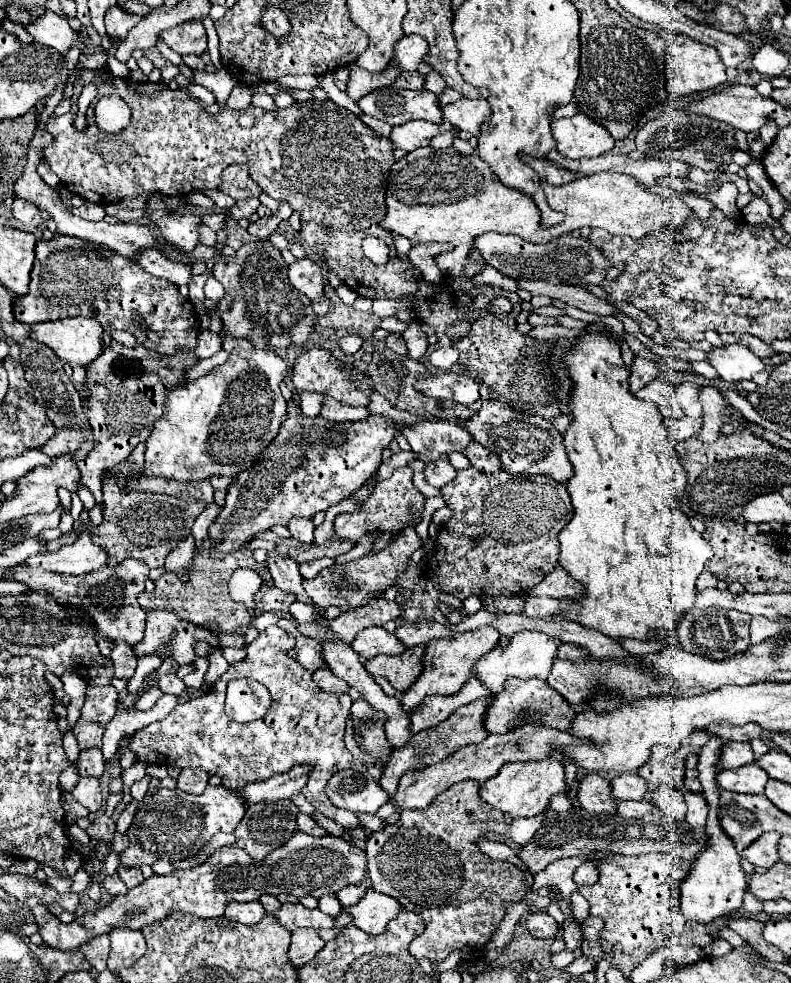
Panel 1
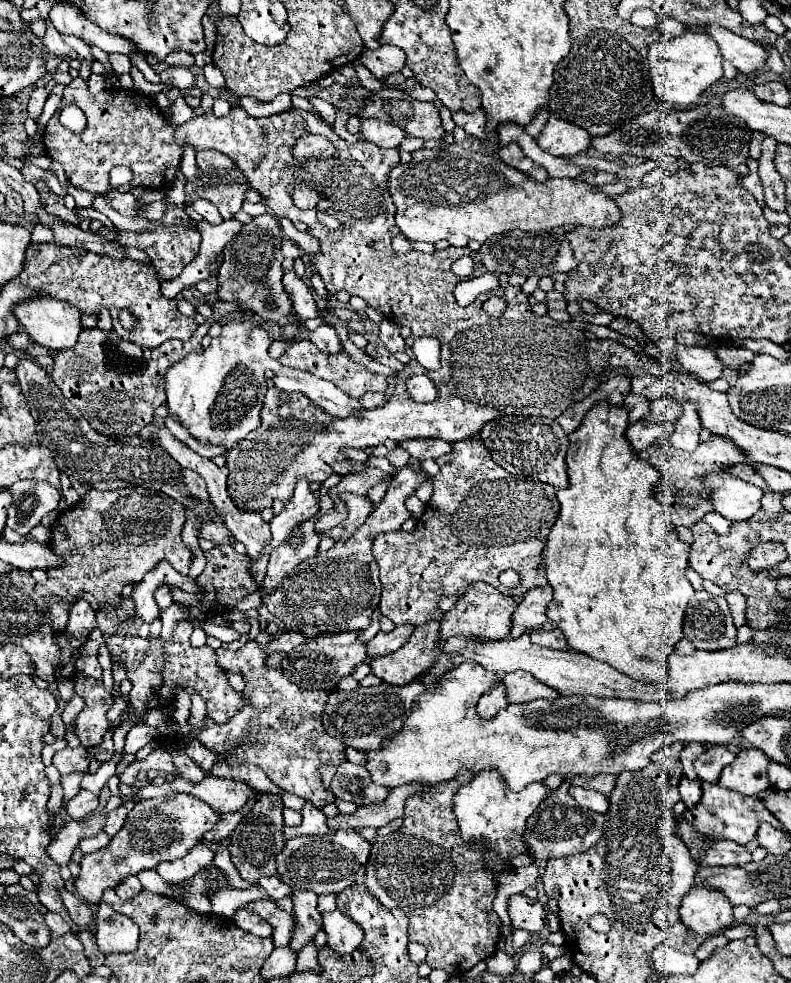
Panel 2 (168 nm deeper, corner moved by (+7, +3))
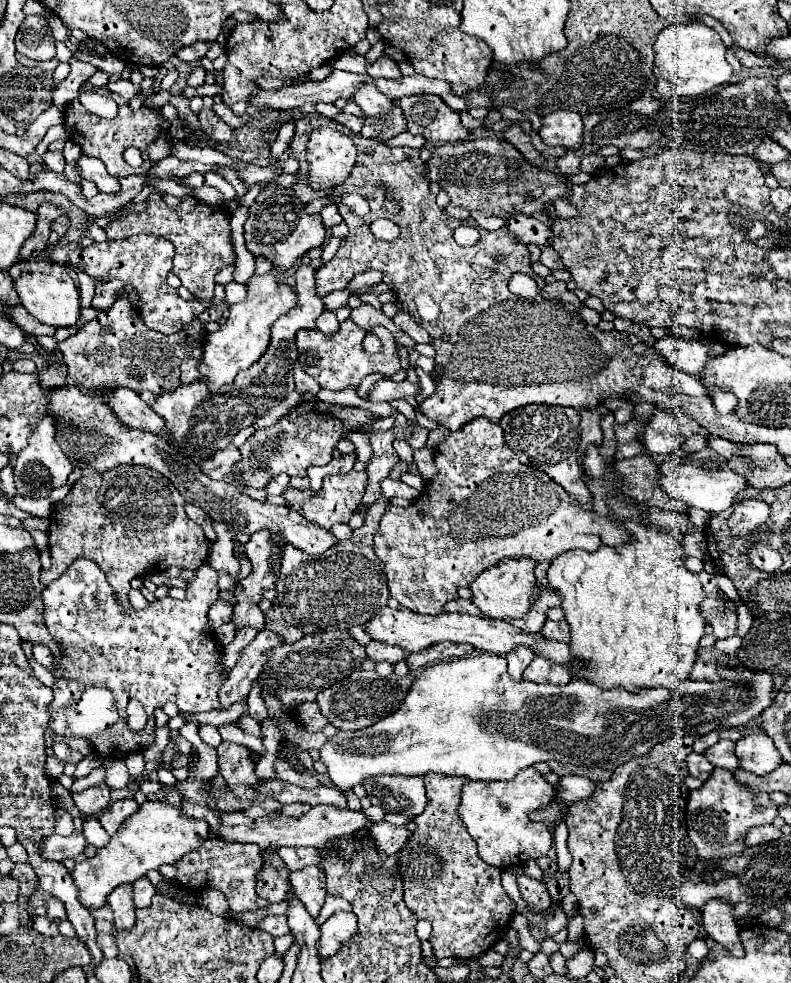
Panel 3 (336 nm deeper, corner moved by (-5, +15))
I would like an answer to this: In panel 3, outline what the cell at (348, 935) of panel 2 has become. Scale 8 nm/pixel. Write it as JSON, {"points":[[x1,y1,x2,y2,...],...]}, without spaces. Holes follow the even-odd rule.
{"points":[[336,912,320,926,320,938,316,942,318,956,328,958,336,954,352,934,356,934,356,916,352,916,352,912]]}

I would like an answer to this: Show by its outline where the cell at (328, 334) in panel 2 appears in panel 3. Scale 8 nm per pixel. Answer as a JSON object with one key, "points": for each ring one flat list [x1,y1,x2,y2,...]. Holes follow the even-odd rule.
{"points":[[324,310,324,312,320,314,320,318,316,320,316,328,318,328,320,332,324,332,324,334,334,334,334,332,338,332,338,326,340,326,340,322,336,320,336,314,334,314,334,312,328,312,328,310]]}

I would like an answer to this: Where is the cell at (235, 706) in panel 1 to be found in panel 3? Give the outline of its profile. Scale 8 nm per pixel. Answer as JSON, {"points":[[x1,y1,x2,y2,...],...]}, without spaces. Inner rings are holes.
{"points":[[78,558,72,562,66,572,50,582,42,592,44,602,44,622,60,646,60,656,54,658,54,672,56,678,52,692,54,698,48,704,50,722,48,730,62,738,84,738,92,742,96,752,108,760,124,760,132,752,144,752,155,741,154,708,164,706,166,702,174,702,180,712,208,712,220,710,218,704,218,690,220,684,228,678,220,674,220,660,222,652,218,650,217,642,208,628,208,608,218,598,218,574,206,562,194,572,194,578,188,582,186,598,174,600,170,596,150,602,144,610,130,610,128,614,122,612,122,604,118,596,112,592,112,586,106,582,104,572,94,560],[130,698,138,698,148,714,148,724,144,730,134,732,126,730,126,704]]}

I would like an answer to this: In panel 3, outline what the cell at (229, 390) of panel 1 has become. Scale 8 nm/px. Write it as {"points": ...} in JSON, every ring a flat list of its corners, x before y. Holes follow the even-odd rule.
{"points":[[272,270,264,276,252,276,246,284,246,290,246,298,230,306,230,316,226,324,218,332,206,334,204,338,204,364,200,366,200,372,202,380,208,380,210,388,230,384,242,368,252,366,252,362,256,362,268,348,272,322,288,312,292,306,296,306,296,292,292,284,282,282]]}

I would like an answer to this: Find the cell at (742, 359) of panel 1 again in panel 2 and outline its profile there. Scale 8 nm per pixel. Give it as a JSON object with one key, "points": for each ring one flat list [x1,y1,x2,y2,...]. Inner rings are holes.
{"points":[[678,344,672,350,672,356,668,360,680,362,684,366,684,370,694,372,704,382,712,382,712,380,720,378,720,374,724,372,724,362,720,360,720,356,706,346,682,346,682,344]]}

